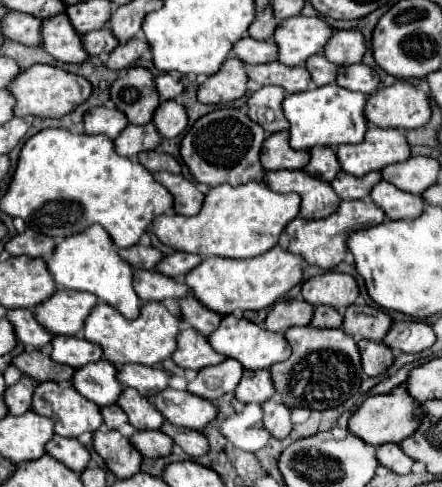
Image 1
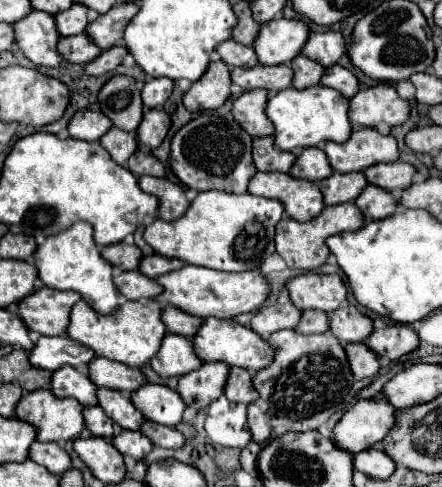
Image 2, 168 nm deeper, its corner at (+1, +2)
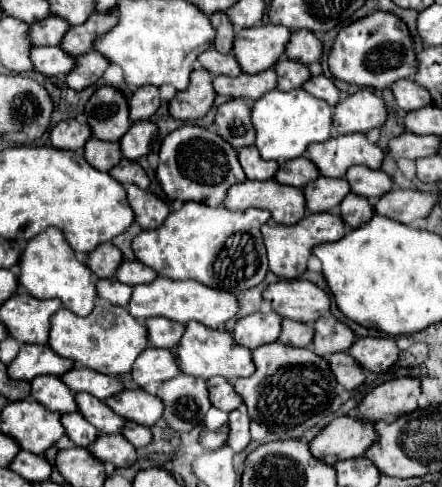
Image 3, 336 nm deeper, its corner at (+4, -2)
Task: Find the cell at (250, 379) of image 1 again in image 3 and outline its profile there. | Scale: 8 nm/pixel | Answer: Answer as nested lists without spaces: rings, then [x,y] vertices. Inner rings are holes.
[[[220,376],[206,380],[208,386],[208,394],[210,394],[210,402],[214,408],[224,410],[224,412],[232,412],[236,408],[240,408],[242,398],[234,392],[232,384]]]

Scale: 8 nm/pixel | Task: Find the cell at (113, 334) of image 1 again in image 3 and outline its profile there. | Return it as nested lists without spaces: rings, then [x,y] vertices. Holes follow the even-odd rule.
[[[102,298],[96,300],[94,312],[90,316],[80,318],[74,316],[70,310],[60,308],[52,318],[50,318],[50,336],[48,336],[48,346],[62,358],[68,358],[76,364],[82,364],[86,368],[92,368],[102,374],[118,376],[124,372],[132,370],[134,360],[138,354],[148,346],[146,338],[146,326],[138,322],[126,308],[114,306]]]

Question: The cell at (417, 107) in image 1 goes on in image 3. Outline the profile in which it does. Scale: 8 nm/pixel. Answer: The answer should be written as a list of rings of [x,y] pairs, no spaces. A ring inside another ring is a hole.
[[[362,88],[356,94],[350,94],[334,108],[332,128],[338,134],[368,132],[372,128],[382,128],[386,116],[388,114],[384,100],[378,98],[374,92]]]

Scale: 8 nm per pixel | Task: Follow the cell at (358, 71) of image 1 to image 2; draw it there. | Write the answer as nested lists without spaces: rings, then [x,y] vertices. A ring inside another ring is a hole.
[[[339,64],[329,66],[329,68],[325,70],[325,74],[323,74],[323,78],[321,78],[321,84],[323,84],[323,86],[329,86],[329,88],[335,88],[335,90],[341,92],[345,98],[353,98],[353,96],[359,92],[359,88],[361,88],[357,76],[355,76],[351,70],[339,66]]]

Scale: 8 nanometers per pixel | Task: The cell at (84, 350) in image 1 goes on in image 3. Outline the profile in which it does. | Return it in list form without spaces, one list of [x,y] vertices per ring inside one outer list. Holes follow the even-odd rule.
[[[22,344],[18,356],[8,364],[8,376],[14,380],[32,380],[42,374],[62,376],[74,366],[72,360],[58,358],[48,346]]]

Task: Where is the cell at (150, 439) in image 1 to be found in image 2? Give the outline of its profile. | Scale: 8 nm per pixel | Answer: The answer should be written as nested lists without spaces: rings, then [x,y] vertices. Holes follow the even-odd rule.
[[[123,430],[119,436],[111,438],[111,442],[115,448],[119,448],[121,454],[133,456],[135,460],[143,460],[153,450],[153,442],[147,436],[141,436],[139,430]]]

